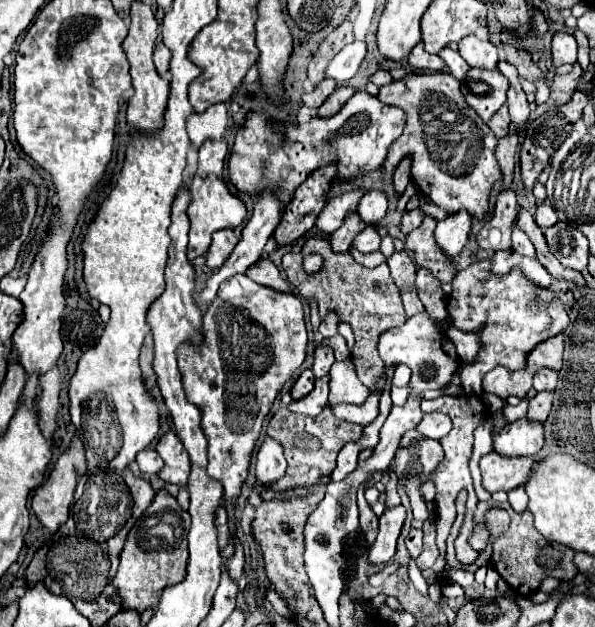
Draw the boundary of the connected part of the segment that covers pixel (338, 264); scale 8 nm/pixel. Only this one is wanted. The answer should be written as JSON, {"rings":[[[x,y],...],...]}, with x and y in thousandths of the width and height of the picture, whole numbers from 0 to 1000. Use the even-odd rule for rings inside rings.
{"rings":[[[526,380],[519,383],[506,405],[479,405],[476,408],[476,431],[482,437],[482,447],[492,459],[499,459],[499,466],[519,478],[533,478],[533,488],[536,488],[536,504],[546,507],[553,498],[563,498],[566,507],[573,514],[587,514],[590,523],[593,523],[593,533],[597,533],[597,558],[593,558],[593,581],[597,581],[597,590],[603,596],[603,606],[617,616],[617,619],[630,619],[630,609],[637,606],[637,596],[644,596],[644,574],[637,571],[637,561],[634,561],[634,542],[637,542],[637,533],[644,526],[654,526],[654,523],[664,523],[664,520],[674,520],[684,504],[677,498],[677,485],[674,485],[674,475],[671,475],[671,463],[654,437],[654,424],[650,421],[640,421],[627,431],[607,424],[597,418],[597,411],[580,402],[580,405],[563,405],[556,399],[556,392],[546,386],[546,383],[536,383],[536,380]],[[516,402],[536,402],[546,415],[546,424],[536,437],[529,440],[519,440],[509,434],[506,427],[506,408],[516,405]]]}

